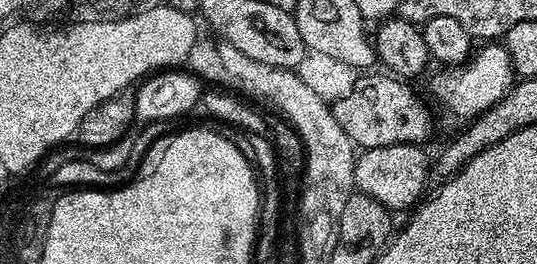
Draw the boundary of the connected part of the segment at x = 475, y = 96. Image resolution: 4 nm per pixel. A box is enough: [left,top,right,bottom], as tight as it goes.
[431,44,517,120]

